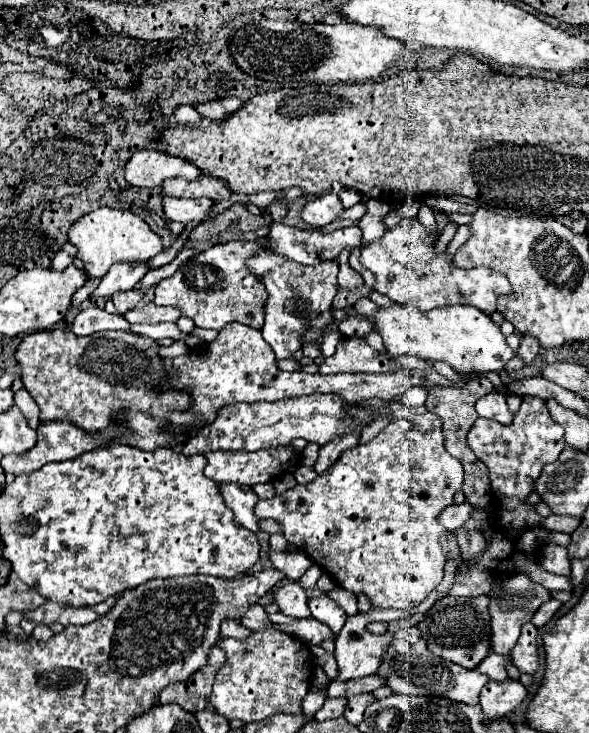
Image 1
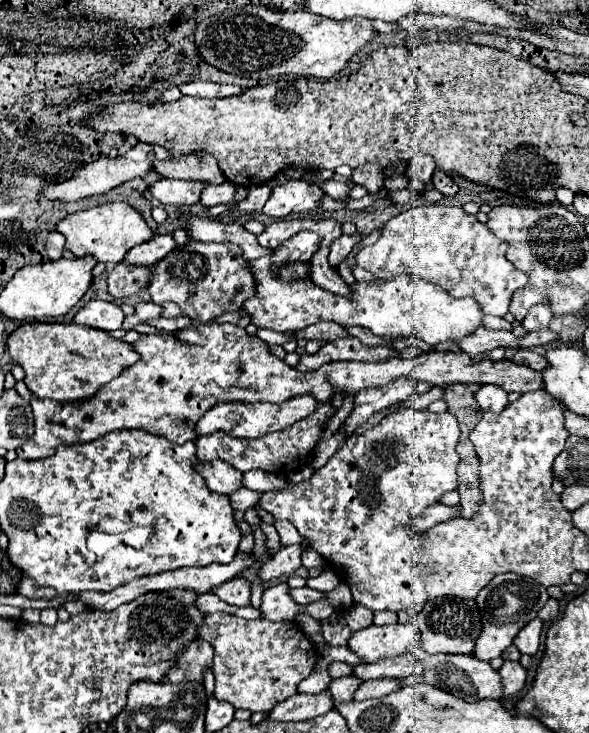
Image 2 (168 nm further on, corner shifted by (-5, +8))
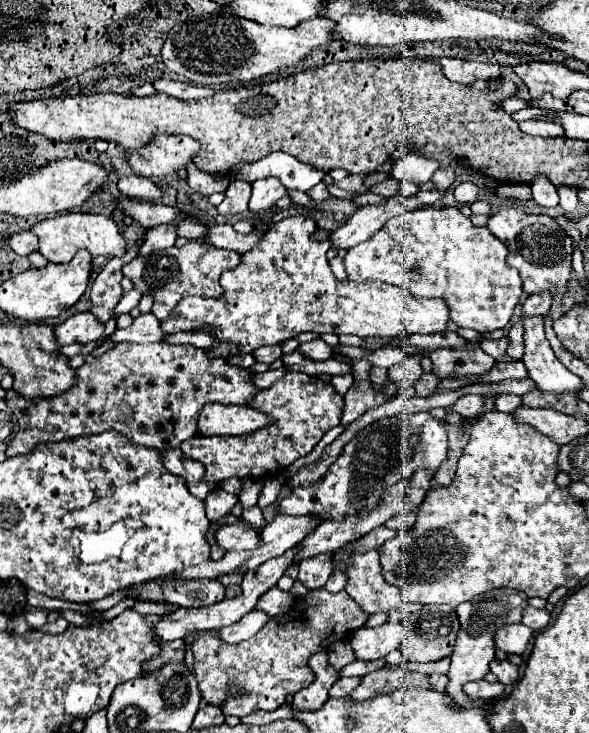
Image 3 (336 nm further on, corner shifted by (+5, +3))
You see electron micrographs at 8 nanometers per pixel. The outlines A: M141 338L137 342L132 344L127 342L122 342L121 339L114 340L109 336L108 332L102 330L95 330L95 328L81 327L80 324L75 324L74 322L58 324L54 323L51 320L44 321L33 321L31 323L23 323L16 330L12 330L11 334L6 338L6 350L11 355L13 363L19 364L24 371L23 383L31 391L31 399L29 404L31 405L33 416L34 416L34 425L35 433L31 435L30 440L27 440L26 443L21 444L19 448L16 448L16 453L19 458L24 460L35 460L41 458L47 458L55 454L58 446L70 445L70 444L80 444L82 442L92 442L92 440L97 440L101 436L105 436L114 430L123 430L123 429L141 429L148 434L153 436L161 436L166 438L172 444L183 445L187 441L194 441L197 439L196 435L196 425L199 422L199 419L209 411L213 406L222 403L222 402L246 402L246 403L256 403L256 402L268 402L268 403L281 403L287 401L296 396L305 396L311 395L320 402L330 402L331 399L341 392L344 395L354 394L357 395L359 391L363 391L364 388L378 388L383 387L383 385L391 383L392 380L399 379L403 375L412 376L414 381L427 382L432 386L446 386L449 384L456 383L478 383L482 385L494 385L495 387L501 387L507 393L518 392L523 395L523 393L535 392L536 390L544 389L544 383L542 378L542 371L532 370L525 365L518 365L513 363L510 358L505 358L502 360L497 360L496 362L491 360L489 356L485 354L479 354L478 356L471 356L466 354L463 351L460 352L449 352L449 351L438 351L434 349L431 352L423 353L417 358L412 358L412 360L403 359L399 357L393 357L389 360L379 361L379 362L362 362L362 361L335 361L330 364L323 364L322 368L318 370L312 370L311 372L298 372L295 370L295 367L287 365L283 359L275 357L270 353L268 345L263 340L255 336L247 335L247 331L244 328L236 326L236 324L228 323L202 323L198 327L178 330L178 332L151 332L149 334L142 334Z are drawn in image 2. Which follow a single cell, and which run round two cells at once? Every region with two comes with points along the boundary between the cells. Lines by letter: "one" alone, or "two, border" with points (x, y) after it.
A: two, border (131, 344), (138, 353), (138, 360), (127, 365), (89, 398), (60, 402), (31, 395)

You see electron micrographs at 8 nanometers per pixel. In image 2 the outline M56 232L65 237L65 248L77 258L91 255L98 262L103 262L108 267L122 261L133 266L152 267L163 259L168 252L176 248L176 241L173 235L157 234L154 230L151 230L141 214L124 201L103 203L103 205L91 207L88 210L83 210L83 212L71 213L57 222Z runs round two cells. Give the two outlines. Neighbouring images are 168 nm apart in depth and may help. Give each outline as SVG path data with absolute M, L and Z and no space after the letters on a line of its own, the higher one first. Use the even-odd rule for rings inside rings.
M124 201L103 203L83 212L71 213L57 222L56 232L65 237L65 248L77 258L91 255L108 267L124 261L128 250L148 242L156 235L141 214Z
M157 234L143 244L128 250L124 263L140 267L152 267L163 259L168 252L176 248L176 241L171 234Z

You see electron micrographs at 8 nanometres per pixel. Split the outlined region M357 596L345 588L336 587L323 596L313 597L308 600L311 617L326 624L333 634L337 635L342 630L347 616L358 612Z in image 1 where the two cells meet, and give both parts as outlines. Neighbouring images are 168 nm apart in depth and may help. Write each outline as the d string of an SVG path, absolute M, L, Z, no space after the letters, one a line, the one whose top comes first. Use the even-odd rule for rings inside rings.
M336 587L333 590L325 593L328 598L334 600L334 603L342 608L346 612L347 616L354 615L358 612L357 596L353 592L346 590L345 588Z
M328 596L313 597L308 600L311 617L326 624L333 634L337 635L344 626L347 614L334 603Z

